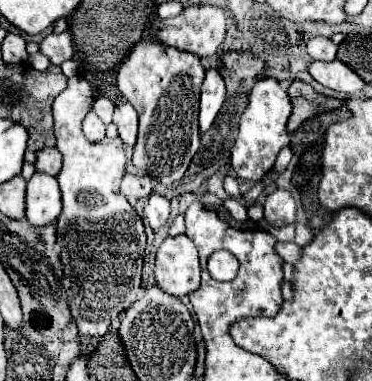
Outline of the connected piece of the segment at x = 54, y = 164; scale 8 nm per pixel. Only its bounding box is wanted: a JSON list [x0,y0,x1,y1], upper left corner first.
[36,148,62,176]

